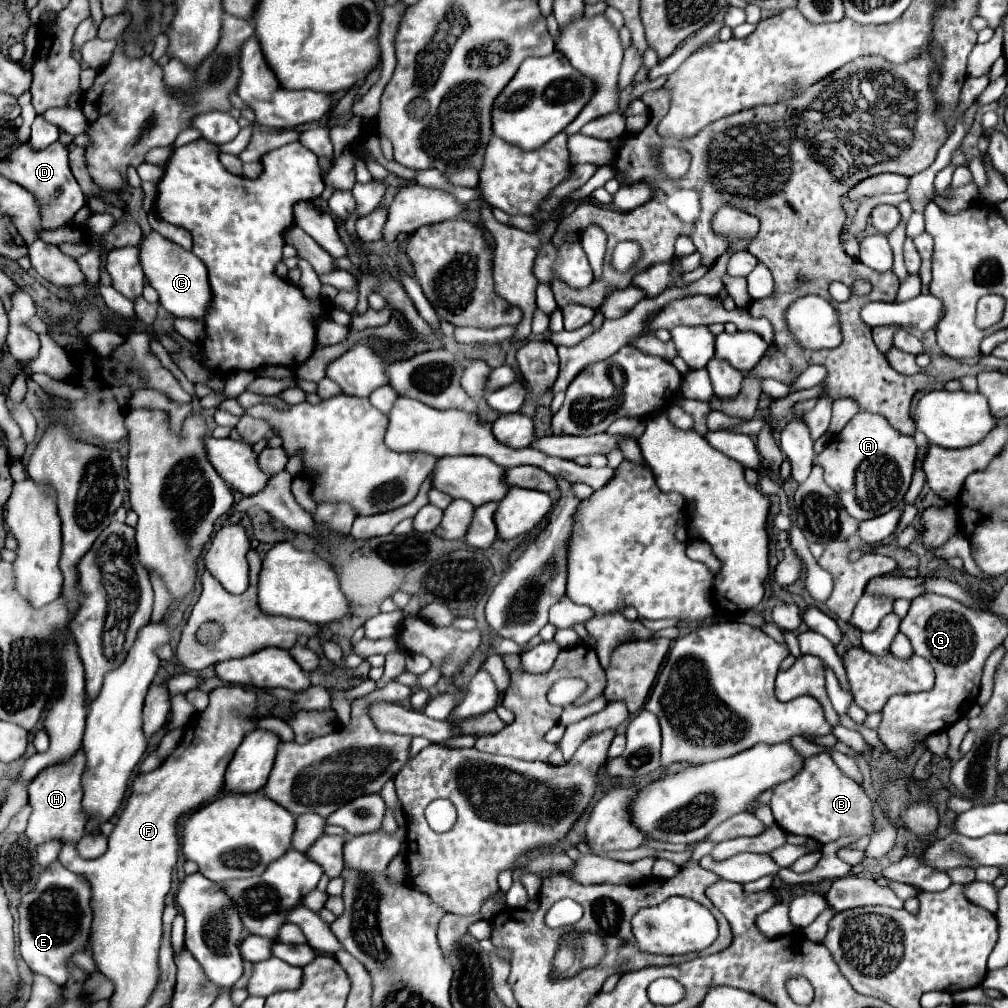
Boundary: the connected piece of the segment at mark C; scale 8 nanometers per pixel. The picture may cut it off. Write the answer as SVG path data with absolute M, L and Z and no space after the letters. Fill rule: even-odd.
M151 230L139 244L139 260L145 278L157 290L159 304L167 312L171 312L173 316L193 316L193 318L205 316L211 302L211 288L207 282L207 268L193 252L181 248L179 244Z

